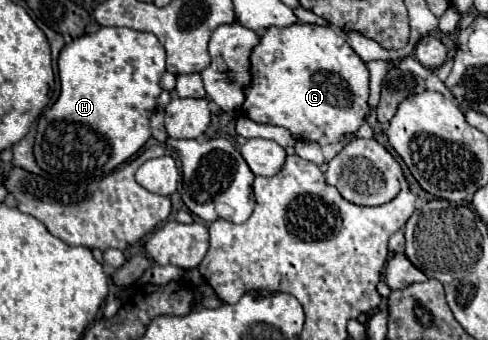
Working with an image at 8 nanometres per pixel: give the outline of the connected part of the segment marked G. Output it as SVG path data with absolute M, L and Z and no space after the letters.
M301 22L285 28L271 26L261 34L259 44L251 50L249 62L251 82L243 86L245 100L241 104L241 112L257 124L281 126L287 128L295 140L311 140L325 146L341 144L345 136L357 134L359 126L367 120L369 70L363 60L359 60L355 50L347 44L347 40L331 26Z

